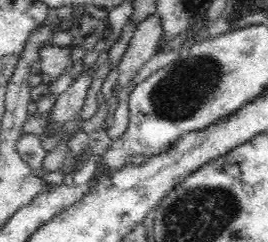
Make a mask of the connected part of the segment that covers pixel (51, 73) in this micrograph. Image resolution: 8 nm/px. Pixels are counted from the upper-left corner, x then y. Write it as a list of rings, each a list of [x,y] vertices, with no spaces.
[[[47,44],[40,49],[38,68],[41,73],[42,82],[51,84],[63,73],[69,73],[71,70],[69,67],[72,67],[74,63],[71,60],[72,48],[72,46],[60,47]]]

